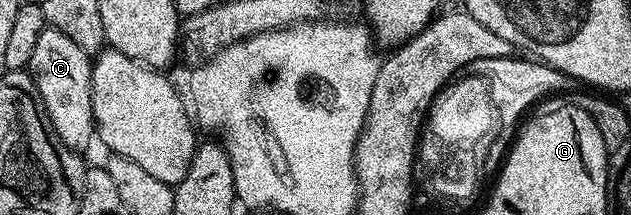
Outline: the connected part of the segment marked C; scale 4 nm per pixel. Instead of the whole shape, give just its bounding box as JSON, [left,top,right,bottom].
[28,27,95,152]

